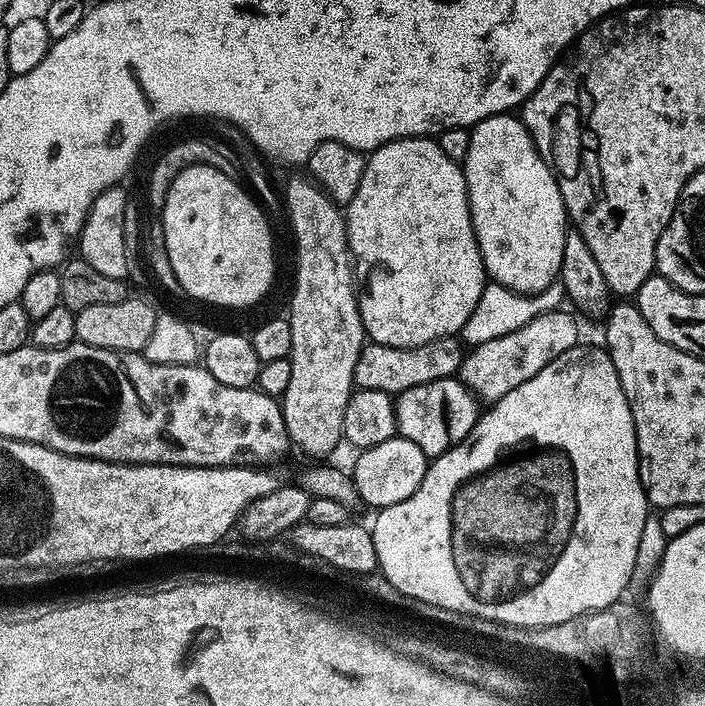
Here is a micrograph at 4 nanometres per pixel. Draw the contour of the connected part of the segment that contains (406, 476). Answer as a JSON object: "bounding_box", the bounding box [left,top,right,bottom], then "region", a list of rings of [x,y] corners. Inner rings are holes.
{"bounding_box":[350,434,430,510],"region":[[[399,434],[386,442],[378,442],[378,446],[370,446],[359,453],[356,465],[350,468],[350,475],[356,493],[361,501],[369,504],[372,510],[389,508],[414,494],[418,486],[422,486],[422,478],[428,472],[430,458],[414,442],[410,442]]]}

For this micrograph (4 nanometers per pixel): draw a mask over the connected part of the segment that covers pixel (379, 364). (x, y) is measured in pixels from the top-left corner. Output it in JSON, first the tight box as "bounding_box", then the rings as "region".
{"bounding_box":[354,336,465,394],"region":[[[443,336],[434,342],[426,342],[413,348],[395,348],[368,342],[358,358],[354,384],[357,389],[399,394],[426,382],[438,382],[447,376],[455,377],[465,355],[465,345],[456,336]]]}

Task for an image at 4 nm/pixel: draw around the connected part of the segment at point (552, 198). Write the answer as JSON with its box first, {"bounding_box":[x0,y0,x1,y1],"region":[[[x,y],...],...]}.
{"bounding_box":[462,114,566,294],"region":[[[501,114],[480,120],[470,129],[470,146],[462,161],[468,187],[468,205],[476,241],[484,259],[484,271],[495,283],[511,292],[535,294],[557,283],[563,258],[566,213],[564,199],[552,167],[540,157],[532,135],[516,114]]]}

